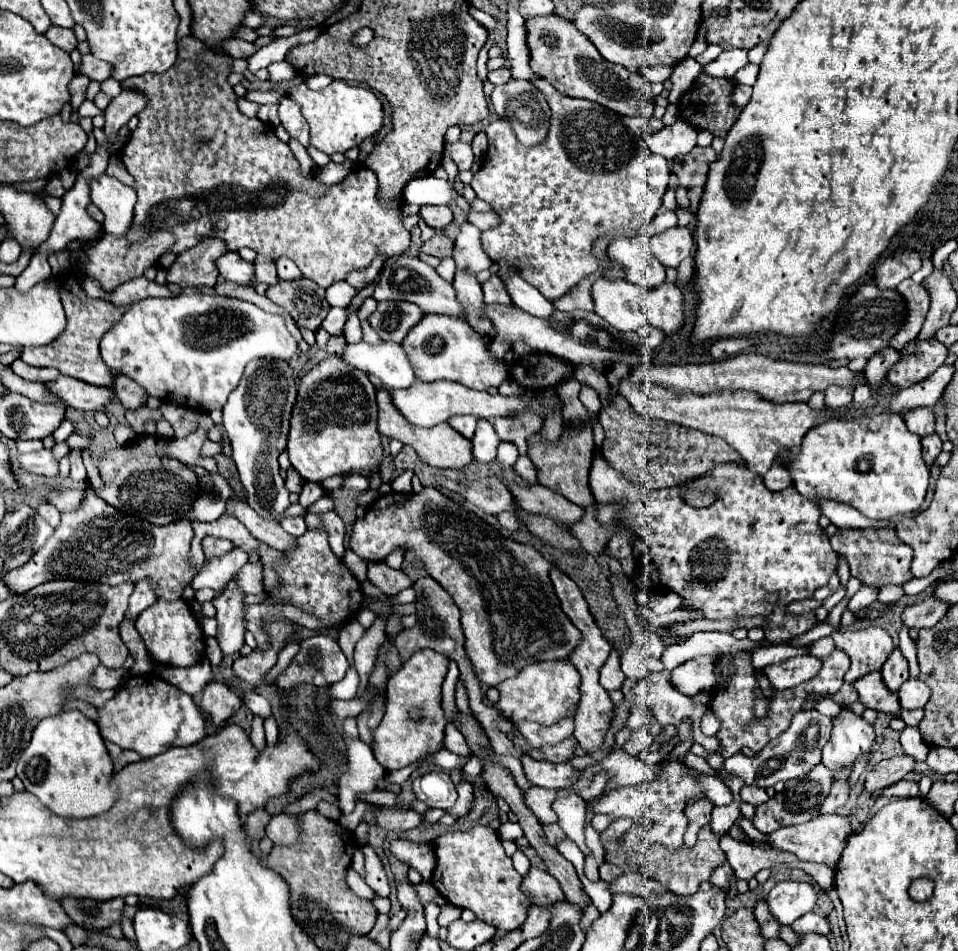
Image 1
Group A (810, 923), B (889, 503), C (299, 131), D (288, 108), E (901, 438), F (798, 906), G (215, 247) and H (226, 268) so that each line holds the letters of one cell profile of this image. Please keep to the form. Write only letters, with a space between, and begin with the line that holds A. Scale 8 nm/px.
A
B E
C D
F
G
H

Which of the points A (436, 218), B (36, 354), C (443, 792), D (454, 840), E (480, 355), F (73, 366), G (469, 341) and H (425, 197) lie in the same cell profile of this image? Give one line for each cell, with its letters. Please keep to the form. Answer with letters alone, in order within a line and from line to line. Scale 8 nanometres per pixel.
A
B F
C
D
E G
H

